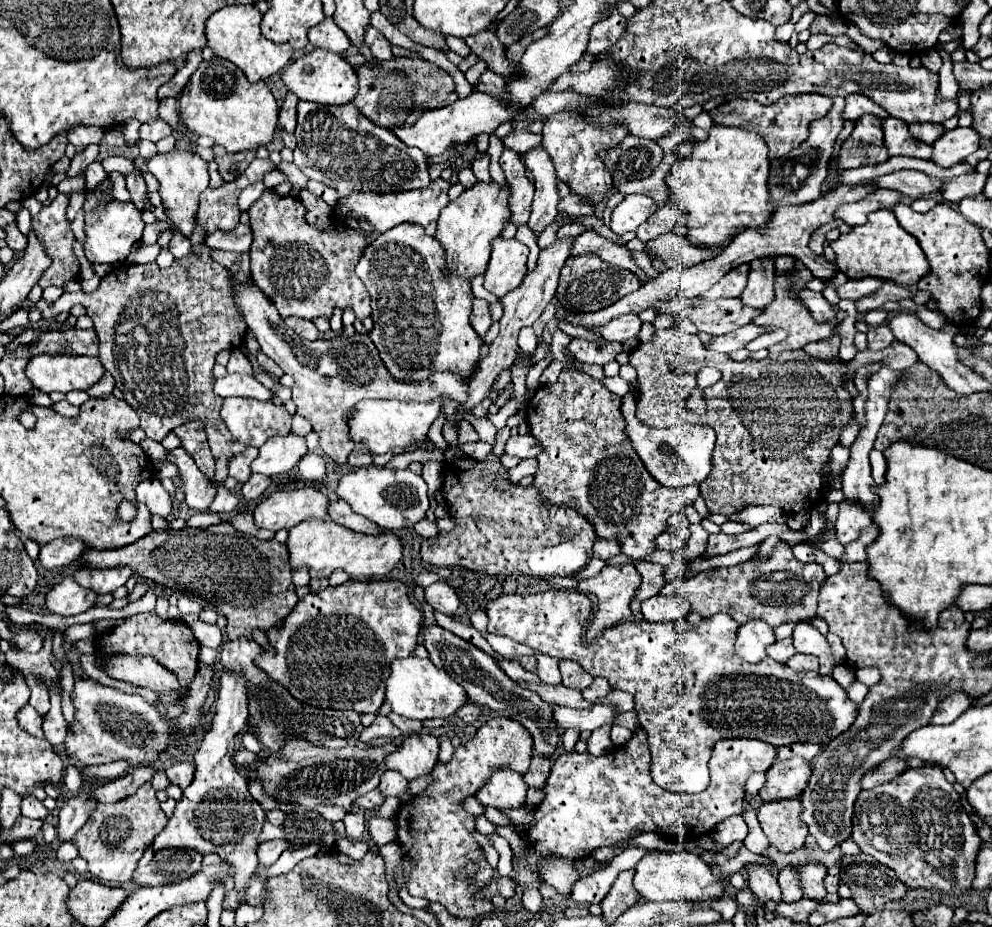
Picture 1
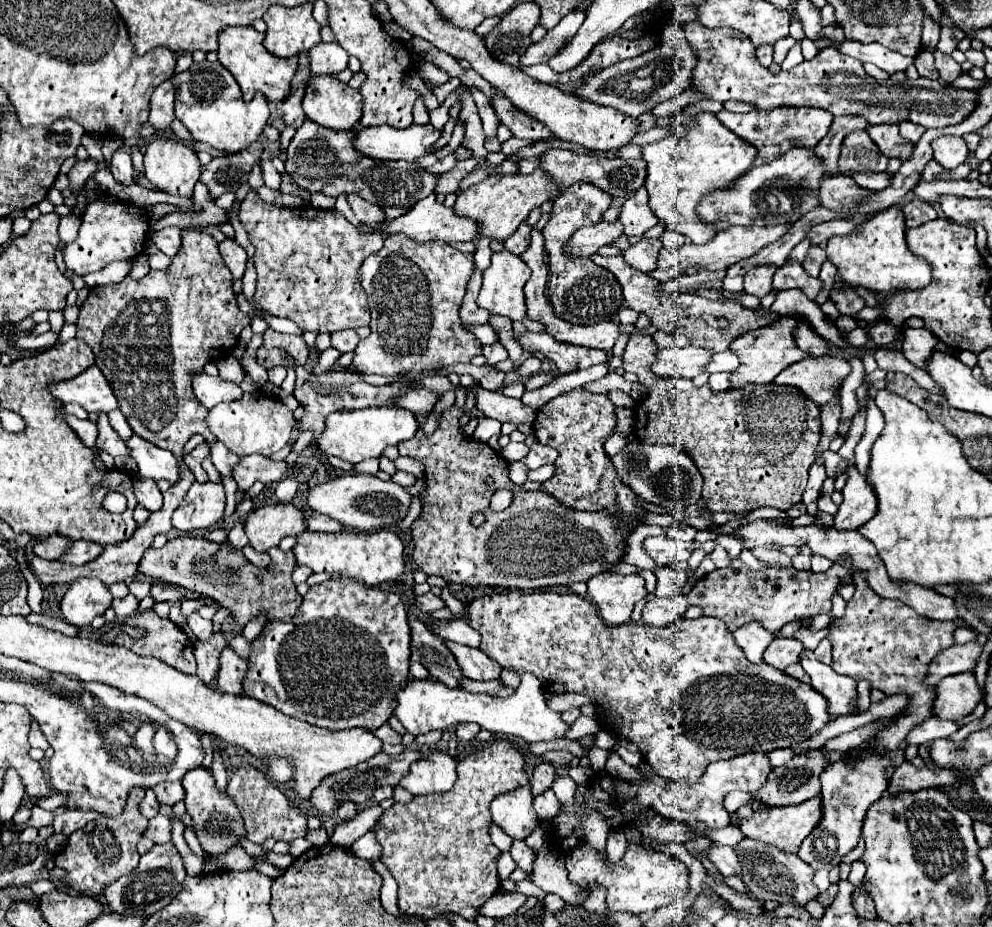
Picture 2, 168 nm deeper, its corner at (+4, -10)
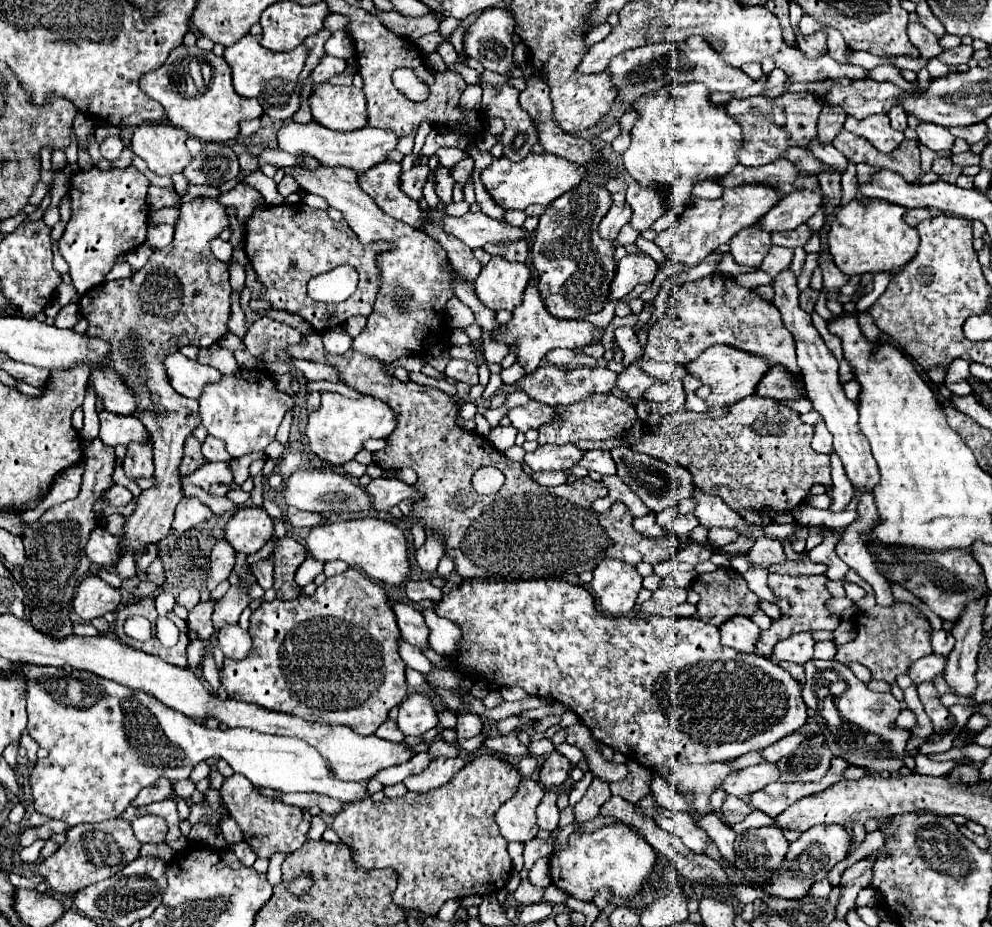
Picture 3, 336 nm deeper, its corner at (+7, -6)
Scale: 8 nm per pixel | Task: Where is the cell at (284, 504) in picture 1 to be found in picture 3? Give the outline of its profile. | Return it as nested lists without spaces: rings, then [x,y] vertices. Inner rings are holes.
[[[264,507],[238,509],[226,523],[226,539],[234,551],[252,555],[272,539],[274,519]]]

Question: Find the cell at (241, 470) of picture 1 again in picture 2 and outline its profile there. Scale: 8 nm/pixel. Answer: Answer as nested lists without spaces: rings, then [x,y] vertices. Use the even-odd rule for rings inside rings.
[[[215,441],[213,447],[211,447],[211,461],[213,461],[215,469],[217,469],[221,475],[231,477],[231,471],[233,471],[233,467],[239,463],[239,457],[237,457],[233,451],[229,451],[223,443]]]

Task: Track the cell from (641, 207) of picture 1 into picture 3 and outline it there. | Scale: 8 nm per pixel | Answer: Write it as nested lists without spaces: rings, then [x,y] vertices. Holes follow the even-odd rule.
[[[638,183],[628,185],[626,203],[632,209],[630,227],[638,233],[650,229],[650,225],[664,213],[662,201],[658,201],[658,193],[650,193],[648,189],[642,189]]]

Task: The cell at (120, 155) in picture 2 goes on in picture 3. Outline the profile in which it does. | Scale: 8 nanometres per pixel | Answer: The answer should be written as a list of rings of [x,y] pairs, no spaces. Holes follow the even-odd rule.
[[[108,137],[102,145],[100,145],[100,153],[104,159],[118,159],[120,153],[124,149],[124,143],[120,137]]]

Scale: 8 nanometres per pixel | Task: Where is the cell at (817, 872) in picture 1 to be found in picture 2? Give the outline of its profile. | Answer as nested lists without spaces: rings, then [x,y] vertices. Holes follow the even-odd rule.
[[[745,837],[737,847],[737,857],[741,861],[741,879],[749,893],[761,901],[777,901],[787,903],[795,901],[799,905],[805,905],[809,899],[817,897],[817,887],[813,883],[815,871],[805,865],[795,853],[785,853],[773,845],[761,845],[761,841]]]

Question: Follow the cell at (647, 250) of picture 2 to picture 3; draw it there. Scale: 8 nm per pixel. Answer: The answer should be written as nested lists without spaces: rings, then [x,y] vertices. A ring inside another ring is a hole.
[[[642,251],[622,257],[616,267],[616,277],[612,281],[610,299],[624,297],[640,283],[652,283],[656,271],[658,271],[658,263]]]

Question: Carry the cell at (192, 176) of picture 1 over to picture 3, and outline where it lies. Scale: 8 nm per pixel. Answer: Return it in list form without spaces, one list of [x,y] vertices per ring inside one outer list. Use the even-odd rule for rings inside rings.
[[[140,125],[134,129],[132,145],[152,173],[170,177],[182,173],[192,161],[186,139],[184,129],[174,125]]]

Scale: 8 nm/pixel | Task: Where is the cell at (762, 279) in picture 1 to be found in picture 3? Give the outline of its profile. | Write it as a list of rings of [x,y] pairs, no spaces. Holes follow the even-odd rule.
[[[752,225],[750,229],[742,229],[742,233],[736,233],[728,245],[738,265],[760,269],[760,263],[768,255],[772,241],[770,233],[760,231],[756,225]]]

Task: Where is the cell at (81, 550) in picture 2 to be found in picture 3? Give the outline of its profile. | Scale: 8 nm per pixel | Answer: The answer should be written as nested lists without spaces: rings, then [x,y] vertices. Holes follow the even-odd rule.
[[[98,525],[88,537],[84,553],[92,563],[100,567],[112,567],[118,563],[118,541],[114,535]]]

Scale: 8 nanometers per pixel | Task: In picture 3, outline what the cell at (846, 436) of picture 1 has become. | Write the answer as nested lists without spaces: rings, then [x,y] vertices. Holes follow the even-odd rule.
[[[776,365],[762,377],[762,381],[758,383],[756,395],[798,401],[802,399],[802,393],[804,393],[802,387],[804,387],[802,375],[788,371],[784,365]]]

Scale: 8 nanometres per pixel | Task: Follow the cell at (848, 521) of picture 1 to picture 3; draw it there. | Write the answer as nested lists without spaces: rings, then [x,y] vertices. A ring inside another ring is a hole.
[[[786,269],[786,273],[780,273],[774,279],[774,291],[776,291],[776,295],[772,301],[778,307],[778,311],[782,313],[782,321],[796,341],[796,355],[798,355],[798,365],[800,365],[800,371],[802,371],[802,377],[806,383],[806,393],[812,399],[814,409],[822,415],[828,431],[834,435],[834,449],[844,465],[848,481],[854,487],[854,499],[860,499],[862,493],[866,493],[878,485],[880,473],[878,473],[878,465],[870,453],[870,445],[866,445],[866,439],[862,437],[862,433],[858,429],[858,409],[856,409],[854,401],[850,401],[844,395],[844,389],[838,381],[838,361],[836,361],[834,353],[822,341],[820,333],[812,325],[810,315],[804,309],[800,309],[800,305],[798,305],[796,277],[790,269]]]

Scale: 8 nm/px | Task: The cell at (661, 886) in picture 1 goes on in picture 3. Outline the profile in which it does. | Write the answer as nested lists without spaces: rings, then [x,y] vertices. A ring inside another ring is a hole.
[[[608,825],[590,835],[572,833],[568,847],[550,859],[550,877],[556,887],[580,901],[594,901],[602,889],[610,889],[612,897],[632,899],[648,885],[656,861],[658,855],[646,839],[624,825]]]

